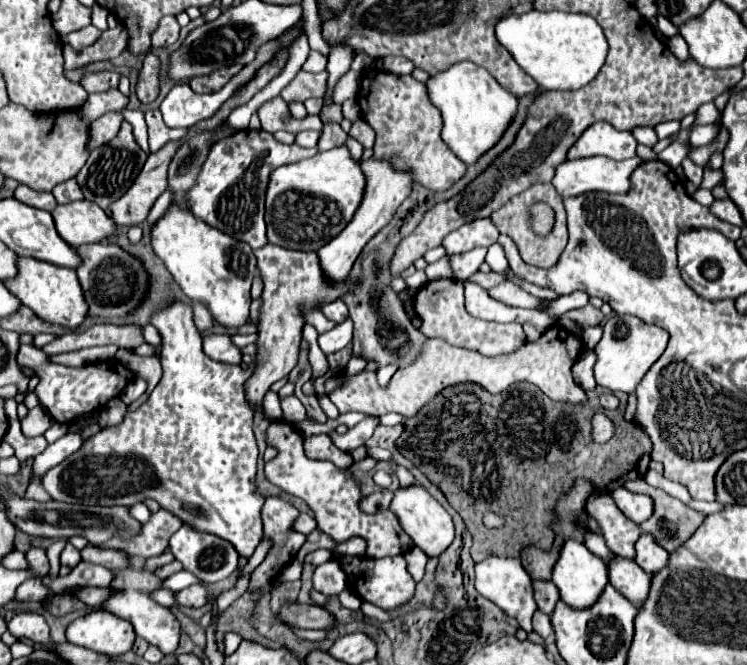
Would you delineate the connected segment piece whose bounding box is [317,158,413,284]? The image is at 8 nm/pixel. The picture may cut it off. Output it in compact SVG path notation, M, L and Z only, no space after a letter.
M363 160L361 162L361 170L365 172L365 194L361 200L361 206L357 208L353 220L347 224L347 228L335 236L335 240L331 240L329 244L325 244L317 256L319 256L319 264L321 270L325 272L325 280L331 284L341 284L341 280L345 280L351 272L353 262L357 260L359 252L363 250L363 246L367 244L369 238L373 238L393 216L393 212L399 208L399 204L409 196L413 180L407 174L395 172L393 166L385 160Z

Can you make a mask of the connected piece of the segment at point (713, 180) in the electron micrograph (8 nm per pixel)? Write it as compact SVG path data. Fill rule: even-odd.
M705 164L705 174L703 174L701 188L705 188L705 190L713 190L717 184L723 184L723 182L725 182L723 170L713 170L713 168L709 168L709 164Z

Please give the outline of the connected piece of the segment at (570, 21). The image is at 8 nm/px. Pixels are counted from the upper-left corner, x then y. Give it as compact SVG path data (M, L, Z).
M559 10L503 16L495 26L495 38L543 90L583 88L597 76L609 52L607 38L597 20L587 14Z

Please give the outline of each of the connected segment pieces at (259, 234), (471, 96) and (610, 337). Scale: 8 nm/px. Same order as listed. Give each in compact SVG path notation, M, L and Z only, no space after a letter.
M237 130L233 136L217 142L203 162L195 186L185 194L189 210L209 226L247 242L253 250L267 244L265 236L265 188L269 174L283 164L299 162L317 154L317 148L281 144L265 130Z
M457 62L425 82L431 104L441 112L441 138L465 164L473 164L483 152L497 144L517 110L517 98L507 92L485 68L473 62Z
M611 316L603 326L603 338L595 346L597 364L595 364L595 380L599 386L605 386L613 392L635 392L637 384L649 372L649 368L659 360L665 352L669 334L659 326L645 324L637 316Z

